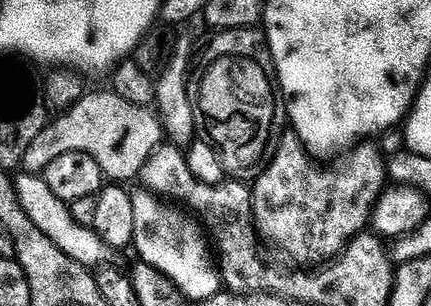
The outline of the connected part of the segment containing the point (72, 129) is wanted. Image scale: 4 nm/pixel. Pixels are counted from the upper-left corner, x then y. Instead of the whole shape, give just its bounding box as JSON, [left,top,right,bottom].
[22,92,157,183]

